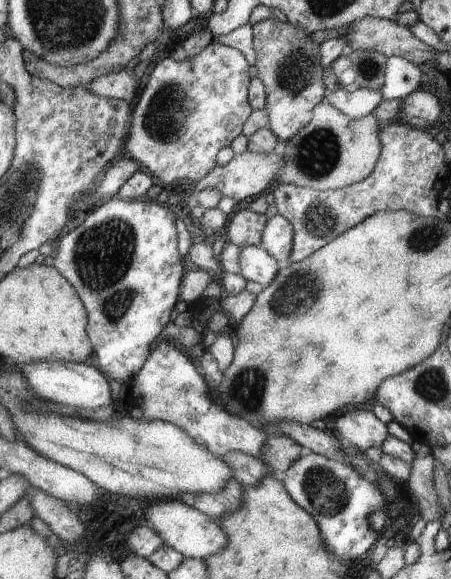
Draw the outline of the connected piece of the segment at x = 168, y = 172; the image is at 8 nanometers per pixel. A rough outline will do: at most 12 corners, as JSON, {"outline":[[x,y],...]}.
{"outline":[[241,50],[168,56],[138,94],[128,156],[197,183],[254,112]]}

